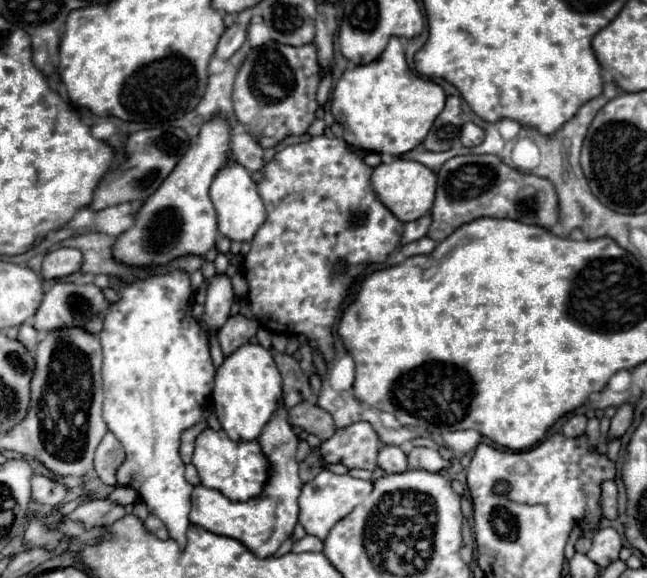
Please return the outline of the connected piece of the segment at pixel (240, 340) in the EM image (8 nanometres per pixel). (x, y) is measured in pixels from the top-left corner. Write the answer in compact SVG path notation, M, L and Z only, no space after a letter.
M231 315L217 333L223 355L227 357L227 353L233 353L239 345L245 345L247 341L251 341L257 329L259 329L257 319L249 319L245 315Z

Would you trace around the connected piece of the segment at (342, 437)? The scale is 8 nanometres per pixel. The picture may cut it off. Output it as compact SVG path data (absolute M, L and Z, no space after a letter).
M361 421L349 427L337 429L335 435L321 443L321 453L325 463L343 463L353 469L377 469L377 453L383 447L383 441L375 433L375 429Z

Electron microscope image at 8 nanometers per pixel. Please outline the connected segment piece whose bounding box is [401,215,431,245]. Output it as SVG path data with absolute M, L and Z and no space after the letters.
M425 215L421 219L415 219L411 223L405 225L405 233L401 237L401 243L411 243L411 241L417 241L419 237L425 237L427 231L429 231L429 225L431 225L431 215Z

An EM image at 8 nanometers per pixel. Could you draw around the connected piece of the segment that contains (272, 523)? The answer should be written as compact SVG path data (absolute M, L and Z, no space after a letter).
M281 399L273 417L269 419L263 433L259 435L259 445L271 465L271 479L265 485L263 493L247 503L231 503L219 491L197 485L193 491L191 521L215 535L223 535L223 537L241 541L259 559L271 557L281 547L281 543L291 537L291 533L297 525L297 519L299 519L297 499L299 499L303 481L297 475L297 461L295 461L297 441L299 439L287 421L287 409Z

